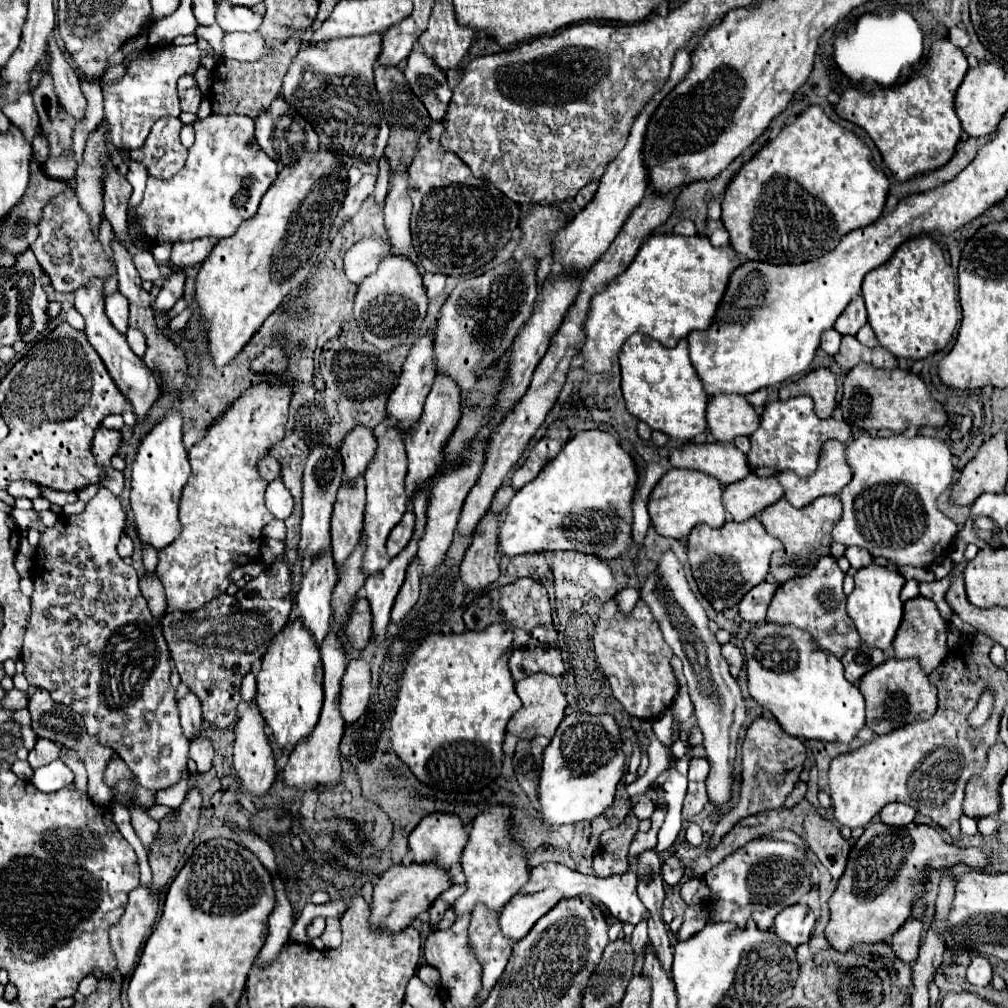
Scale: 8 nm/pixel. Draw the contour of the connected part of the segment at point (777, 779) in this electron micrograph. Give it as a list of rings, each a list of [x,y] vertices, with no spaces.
[[[761,714],[759,718],[755,718],[747,728],[743,740],[743,778],[741,778],[739,804],[731,812],[721,816],[719,824],[715,826],[709,848],[717,844],[717,840],[721,840],[721,836],[725,836],[725,832],[729,832],[729,828],[733,828],[737,820],[749,814],[759,814],[761,810],[781,808],[785,798],[791,794],[793,786],[799,780],[803,762],[805,762],[805,746],[801,740],[785,734],[771,714]]]

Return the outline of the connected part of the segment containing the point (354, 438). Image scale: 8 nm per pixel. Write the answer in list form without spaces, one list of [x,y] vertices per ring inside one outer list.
[[[355,428],[343,440],[341,458],[343,458],[343,468],[345,468],[345,484],[353,484],[357,476],[365,474],[377,450],[373,448],[373,444],[375,444],[375,436],[373,432],[369,432],[369,428]]]

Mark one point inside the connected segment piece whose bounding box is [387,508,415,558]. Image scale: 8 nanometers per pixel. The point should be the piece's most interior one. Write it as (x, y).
(398, 539)

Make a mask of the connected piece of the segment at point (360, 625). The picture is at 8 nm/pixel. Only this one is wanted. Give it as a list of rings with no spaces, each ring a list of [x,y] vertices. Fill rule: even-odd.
[[[361,596],[349,614],[349,622],[345,624],[345,638],[355,650],[363,650],[369,642],[369,620],[369,602]]]

